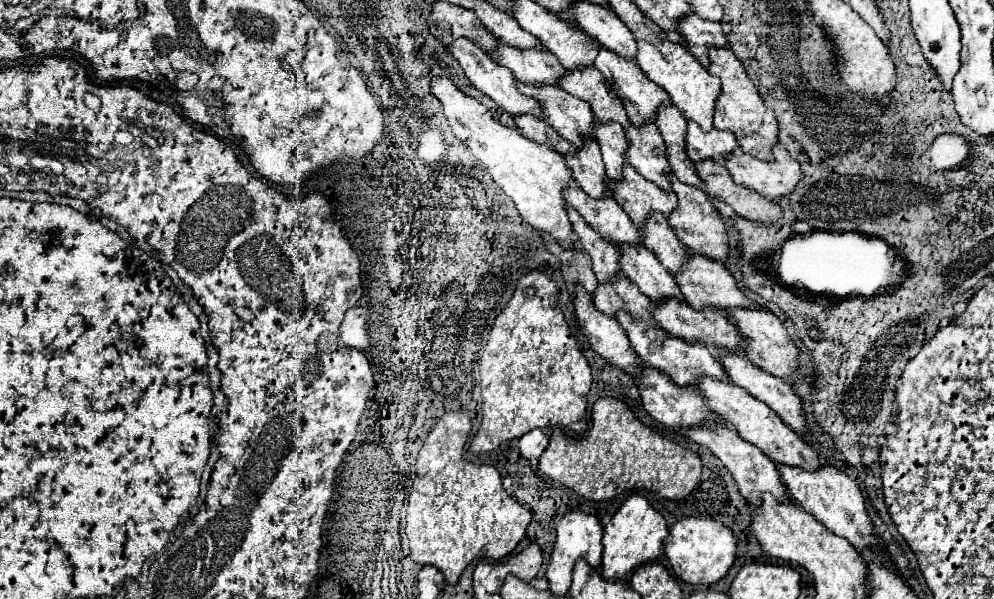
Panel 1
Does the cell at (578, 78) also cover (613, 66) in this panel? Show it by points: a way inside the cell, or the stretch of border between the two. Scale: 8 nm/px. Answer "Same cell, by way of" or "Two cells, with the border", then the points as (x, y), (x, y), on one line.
Two cells, with the border (592, 66), (599, 69), (604, 75), (604, 80), (606, 80), (615, 92), (615, 95), (622, 101), (624, 110), (629, 116), (630, 124)

